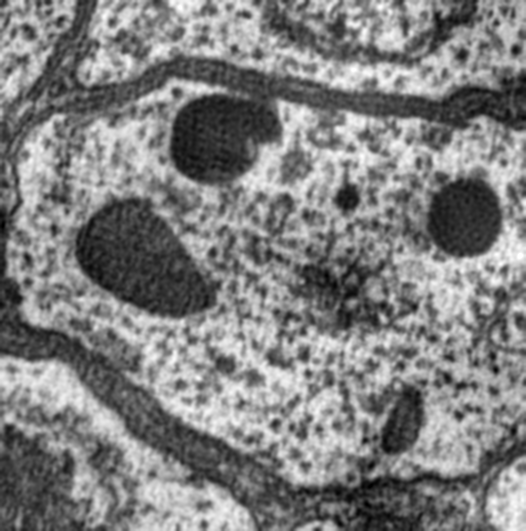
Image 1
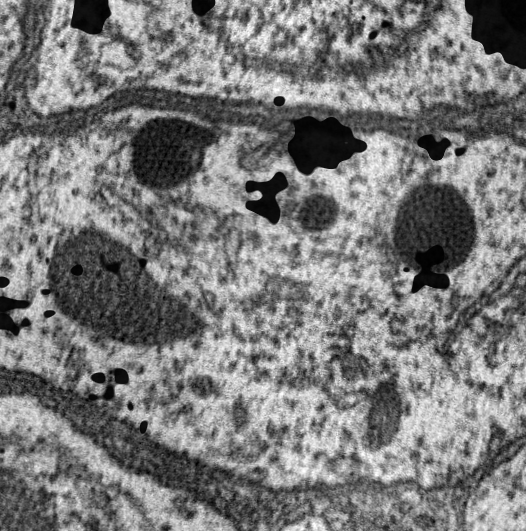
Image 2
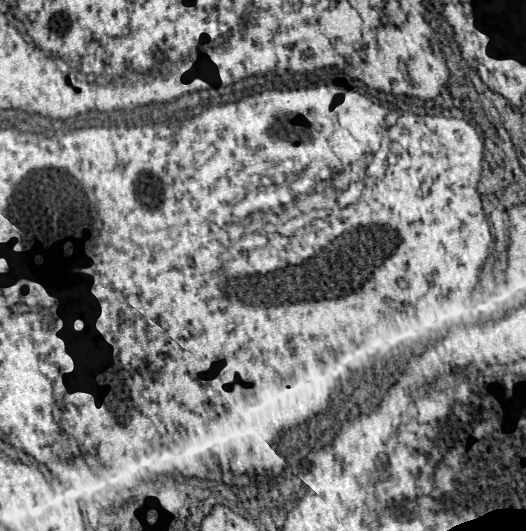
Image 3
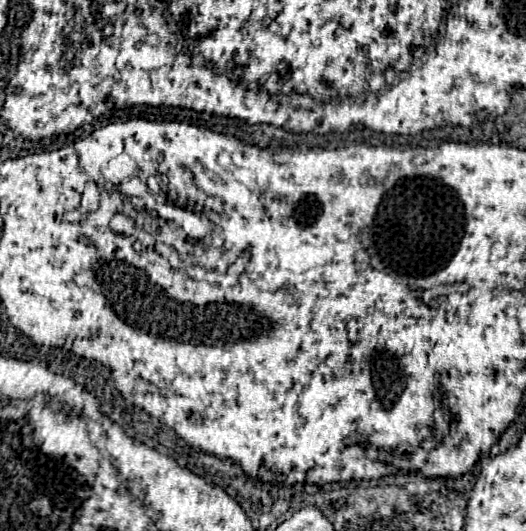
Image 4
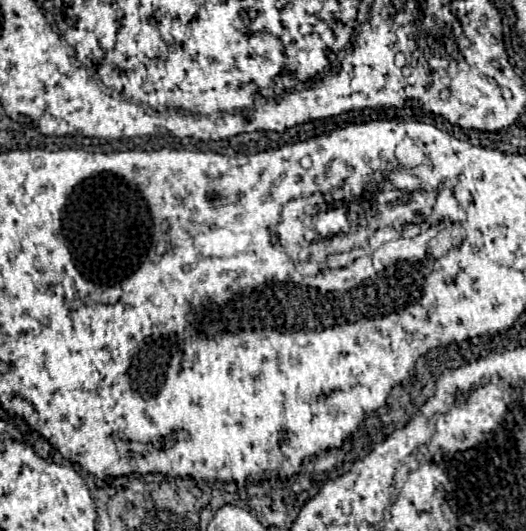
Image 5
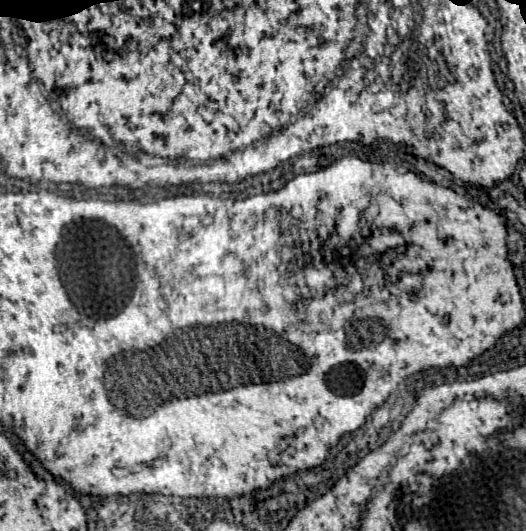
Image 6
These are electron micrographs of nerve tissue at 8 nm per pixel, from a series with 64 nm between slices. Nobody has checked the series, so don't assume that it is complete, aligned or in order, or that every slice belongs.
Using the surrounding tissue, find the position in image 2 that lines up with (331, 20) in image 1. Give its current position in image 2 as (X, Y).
(284, 28)

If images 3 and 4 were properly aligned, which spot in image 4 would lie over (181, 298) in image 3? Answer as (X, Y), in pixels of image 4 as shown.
(289, 324)

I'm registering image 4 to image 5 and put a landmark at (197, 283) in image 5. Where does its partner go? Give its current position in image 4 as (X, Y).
(331, 292)

